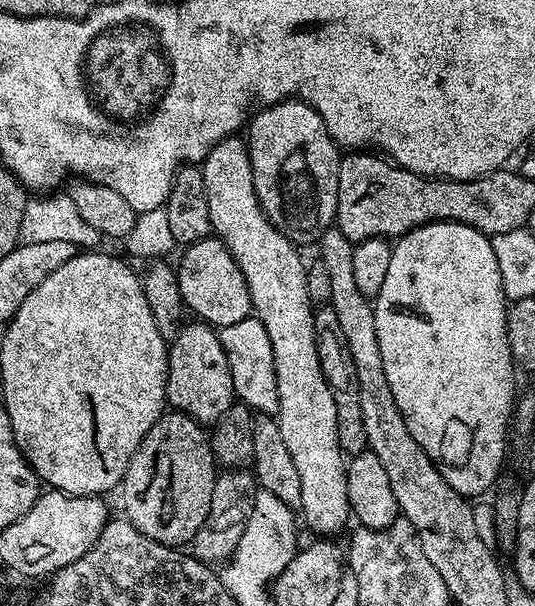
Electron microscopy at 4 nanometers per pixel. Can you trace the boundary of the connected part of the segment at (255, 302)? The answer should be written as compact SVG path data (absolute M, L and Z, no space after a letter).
M235 135L233 137L226 137L224 140L222 140L220 143L216 143L216 147L212 147L212 151L210 154L204 158L204 160L200 163L200 168L202 171L202 174L204 175L204 191L208 195L208 219L210 220L210 227L213 233L213 236L219 237L224 244L228 247L228 251L232 255L232 259L236 259L236 263L240 267L240 271L244 275L244 279L246 280L246 283L248 285L248 295L250 296L250 307L253 313L253 316L258 318L258 321L260 323L264 323L264 331L268 331L268 340L272 343L272 359L276 363L276 391L278 392L278 412L276 414L276 420L278 423L278 426L280 427L280 435L284 435L284 443L286 446L288 446L288 455L292 455L292 463L297 463L298 461L304 461L306 457L312 461L312 463L306 463L306 465L314 465L314 469L296 469L296 472L300 474L300 503L302 504L302 508L300 510L300 517L301 520L304 522L306 520L306 525L308 528L311 529L312 532L318 533L314 535L334 535L330 533L338 533L341 531L342 528L345 527L346 525L346 520L349 522L351 520L352 514L350 512L350 504L348 503L348 495L346 494L346 467L348 464L347 458L344 456L342 452L342 448L340 447L340 443L338 442L338 436L336 435L336 399L332 399L332 391L328 387L328 383L324 379L324 371L320 371L320 359L318 358L318 352L316 351L316 335L314 334L314 309L312 308L311 301L309 299L308 295L308 287L305 286L305 279L306 279L306 268L307 268L307 262L305 260L302 261L302 257L300 254L300 249L299 246L295 245L293 241L288 240L287 237L285 237L284 234L282 234L280 231L276 231L276 227L272 222L270 222L267 217L264 215L264 211L260 207L260 199L256 195L256 191L254 190L254 184L252 183L252 163L250 162L250 151L247 145L247 142L245 140L241 141L241 136Z

